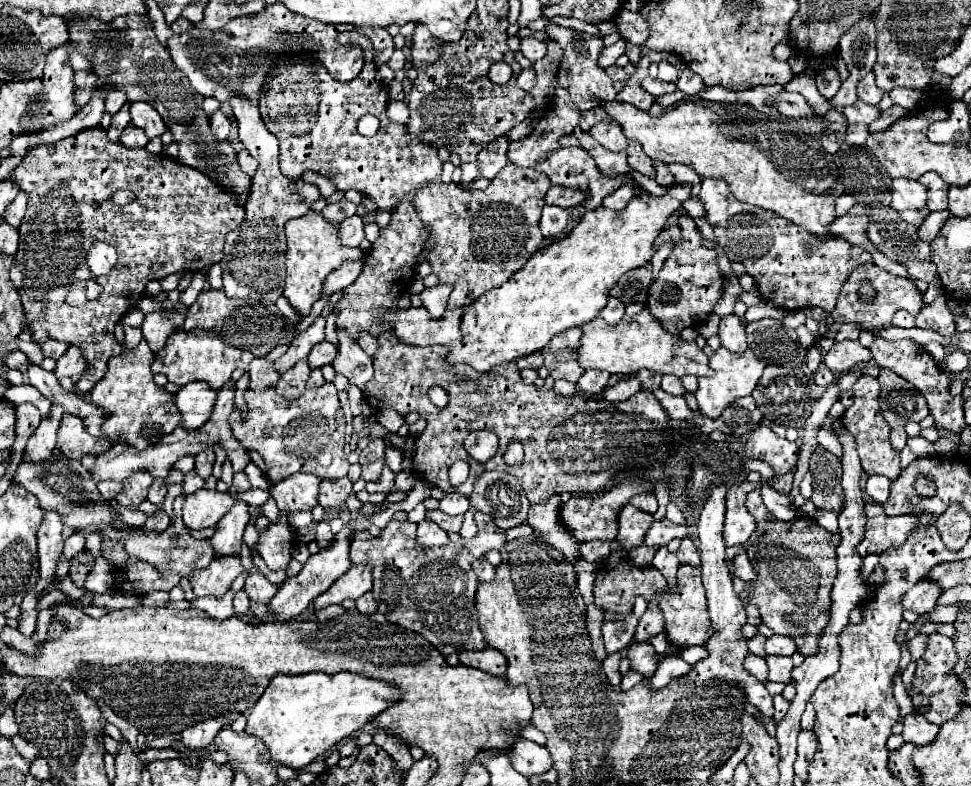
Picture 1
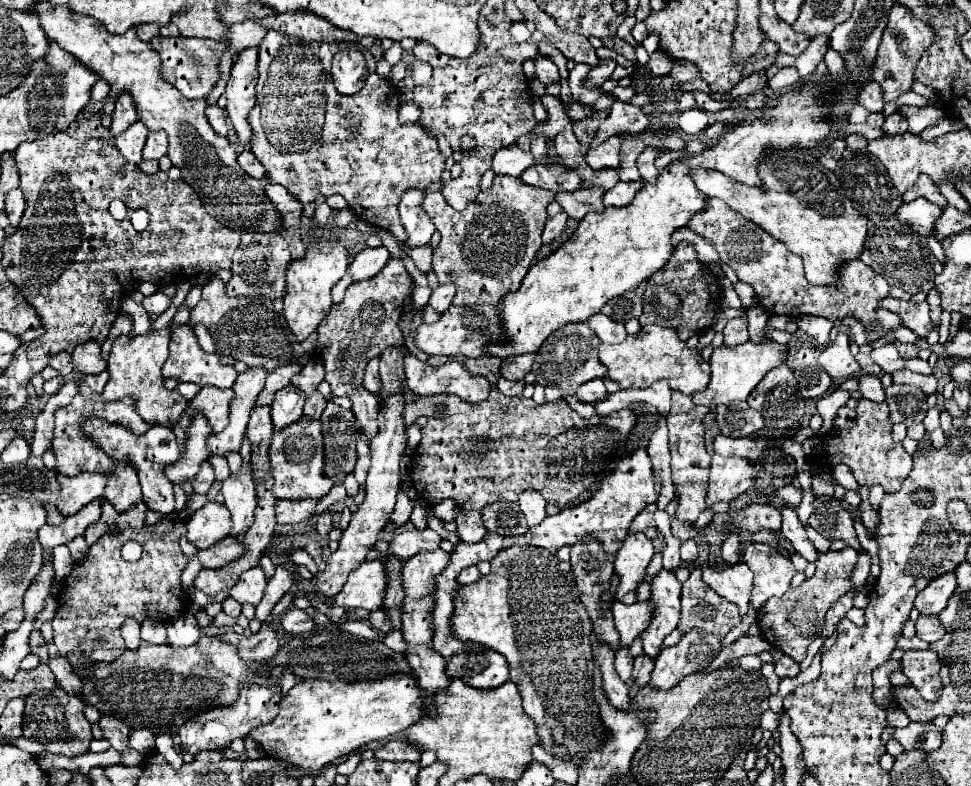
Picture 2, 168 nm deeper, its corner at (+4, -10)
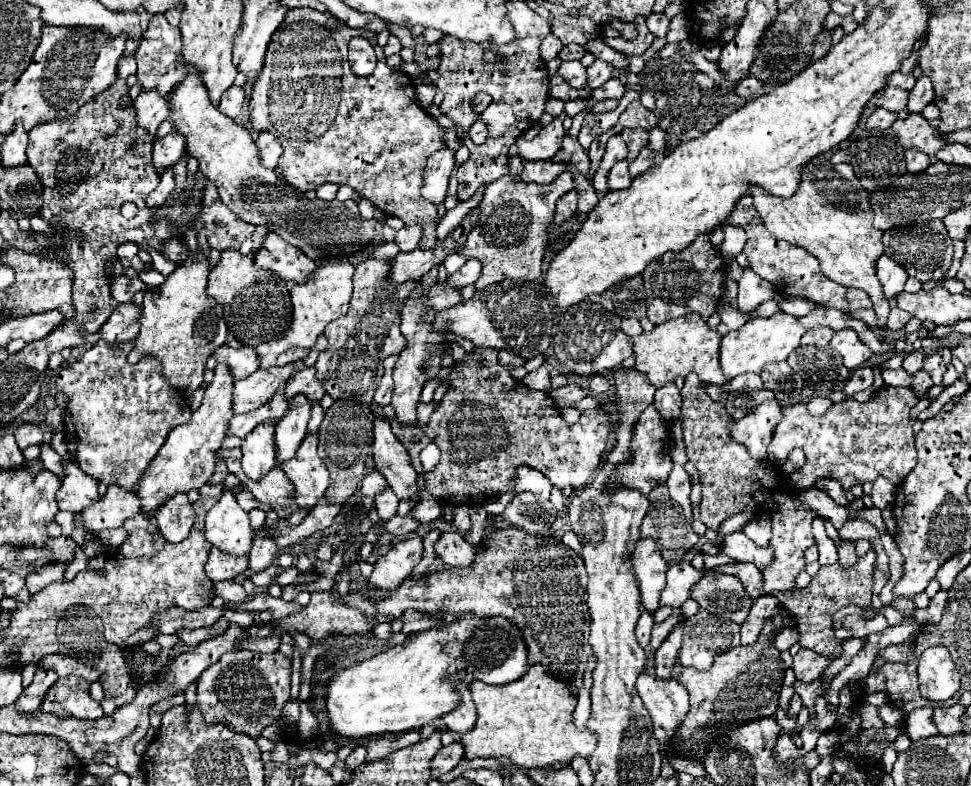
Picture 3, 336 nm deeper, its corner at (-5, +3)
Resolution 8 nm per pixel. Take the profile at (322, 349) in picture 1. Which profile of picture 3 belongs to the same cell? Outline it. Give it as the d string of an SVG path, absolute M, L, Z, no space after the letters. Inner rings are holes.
M305 368L303 372L297 372L285 386L285 400L287 404L291 404L291 400L295 396L305 396L311 406L315 406L323 396L325 396L325 390L323 390L325 384L319 384L319 380L315 380L315 368Z

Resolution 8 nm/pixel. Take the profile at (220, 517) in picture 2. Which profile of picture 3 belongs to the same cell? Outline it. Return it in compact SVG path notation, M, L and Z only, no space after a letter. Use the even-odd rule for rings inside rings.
M223 490L219 502L207 512L205 538L221 552L233 556L249 556L253 546L251 520L229 490Z

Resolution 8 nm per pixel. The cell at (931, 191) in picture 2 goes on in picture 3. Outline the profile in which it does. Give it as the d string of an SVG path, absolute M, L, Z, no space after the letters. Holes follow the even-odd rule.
M917 148L905 150L905 160L907 160L907 170L909 172L921 172L929 164L929 156L925 152L919 152Z

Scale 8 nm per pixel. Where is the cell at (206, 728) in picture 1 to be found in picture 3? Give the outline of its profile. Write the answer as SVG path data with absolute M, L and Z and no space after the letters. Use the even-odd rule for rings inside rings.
M233 650L223 654L211 668L203 670L197 680L197 708L203 712L207 724L227 724L235 732L247 734L251 738L259 738L261 730L281 718L281 710L289 700L289 684L291 684L291 658L281 652L257 654L251 650Z

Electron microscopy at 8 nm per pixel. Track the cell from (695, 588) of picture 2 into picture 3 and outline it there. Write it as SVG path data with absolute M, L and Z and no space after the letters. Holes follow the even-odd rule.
M707 572L707 576L695 584L691 598L695 598L699 606L711 614L719 614L737 624L747 620L753 604L739 578L721 572Z

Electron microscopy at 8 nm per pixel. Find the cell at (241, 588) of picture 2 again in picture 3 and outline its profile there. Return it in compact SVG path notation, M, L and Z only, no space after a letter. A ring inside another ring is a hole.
M265 528L255 532L255 542L253 542L253 550L249 556L249 568L253 572L261 572L265 570L273 560L277 558L277 546L271 540L269 532Z

